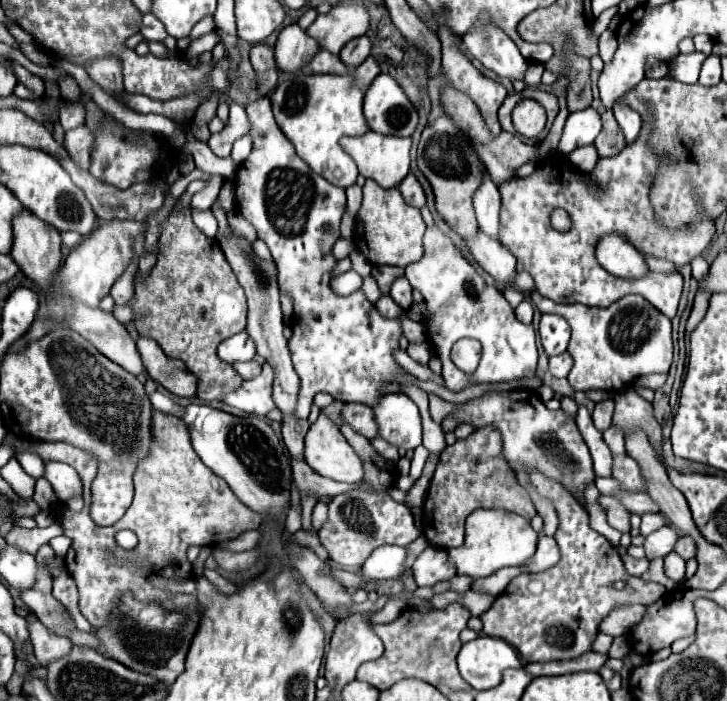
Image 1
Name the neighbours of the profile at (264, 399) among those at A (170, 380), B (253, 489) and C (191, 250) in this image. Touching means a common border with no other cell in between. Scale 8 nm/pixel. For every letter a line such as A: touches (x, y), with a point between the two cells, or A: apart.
A: apart
B: touches (257, 415)
C: touches (231, 390)

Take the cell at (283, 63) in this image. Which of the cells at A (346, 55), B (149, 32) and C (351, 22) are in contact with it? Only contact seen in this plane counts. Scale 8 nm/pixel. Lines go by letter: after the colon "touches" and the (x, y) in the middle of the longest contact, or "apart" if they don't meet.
A: apart
B: apart
C: touches (314, 38)

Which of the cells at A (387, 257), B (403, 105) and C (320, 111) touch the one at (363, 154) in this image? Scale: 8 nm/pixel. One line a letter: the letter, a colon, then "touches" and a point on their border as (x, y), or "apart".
A: touches (380, 185)
B: touches (390, 134)
C: touches (347, 152)

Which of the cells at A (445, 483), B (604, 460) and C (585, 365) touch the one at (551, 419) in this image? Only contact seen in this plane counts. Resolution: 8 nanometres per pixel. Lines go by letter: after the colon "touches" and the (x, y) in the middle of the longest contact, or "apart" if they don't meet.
A: touches (509, 466)
B: touches (586, 446)
C: apart

